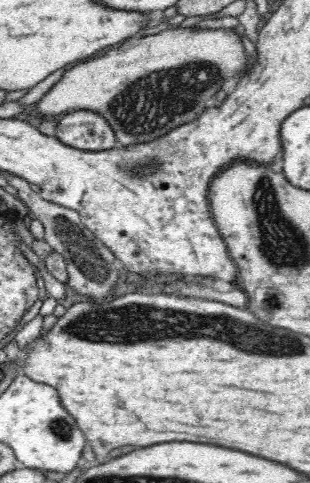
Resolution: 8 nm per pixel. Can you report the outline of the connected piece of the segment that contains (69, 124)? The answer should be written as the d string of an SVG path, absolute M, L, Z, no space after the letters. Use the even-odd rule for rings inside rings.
M71 110L61 117L55 136L61 142L85 151L103 151L117 147L115 130L95 110Z

